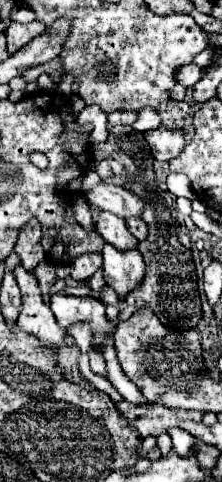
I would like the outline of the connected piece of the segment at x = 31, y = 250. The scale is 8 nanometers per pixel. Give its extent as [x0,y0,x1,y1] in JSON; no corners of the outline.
[16,218,44,270]

